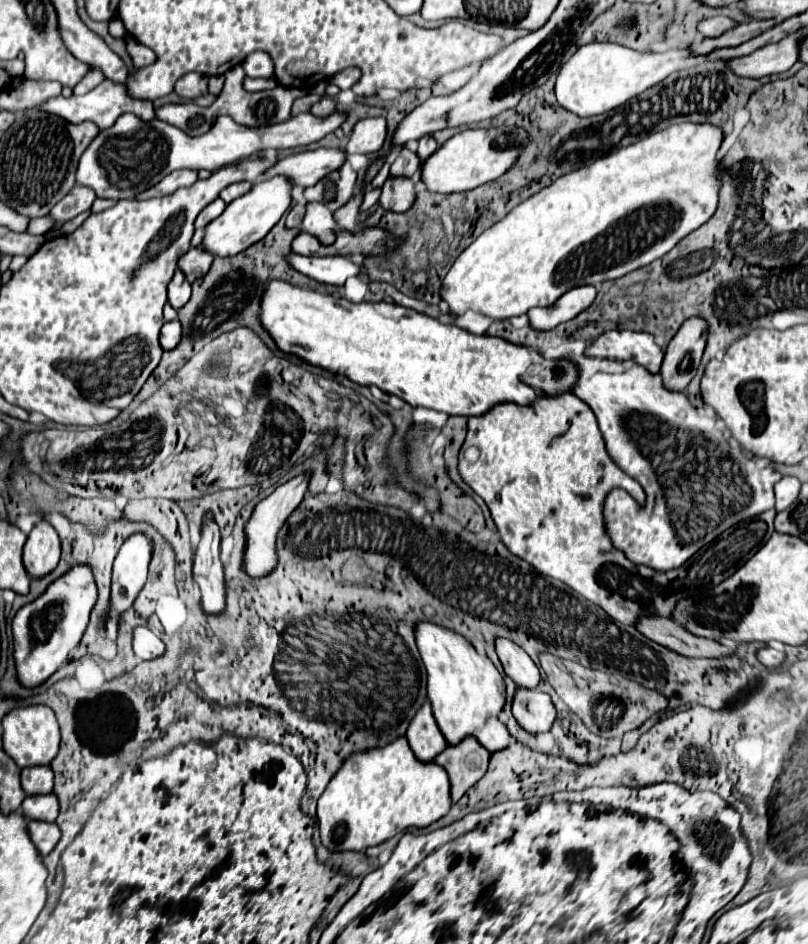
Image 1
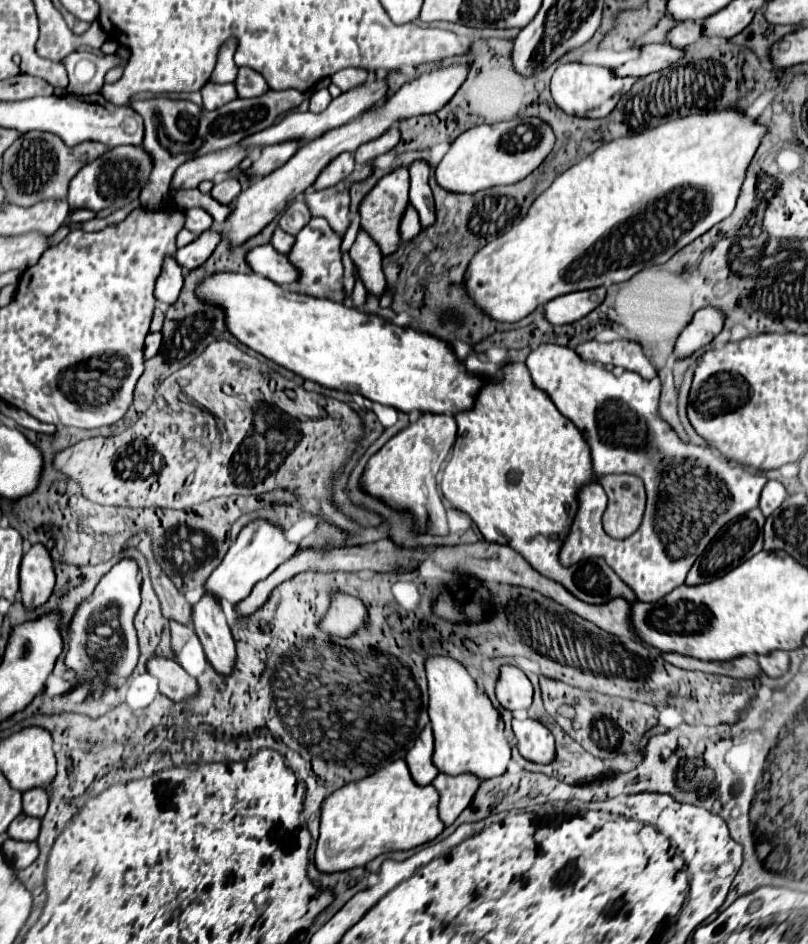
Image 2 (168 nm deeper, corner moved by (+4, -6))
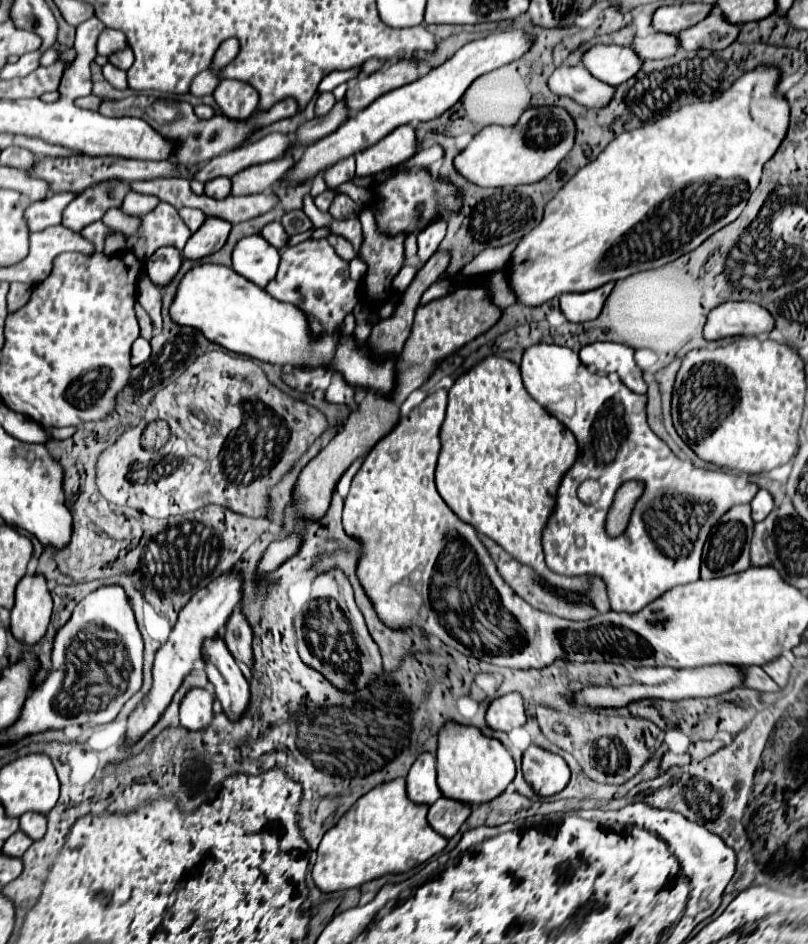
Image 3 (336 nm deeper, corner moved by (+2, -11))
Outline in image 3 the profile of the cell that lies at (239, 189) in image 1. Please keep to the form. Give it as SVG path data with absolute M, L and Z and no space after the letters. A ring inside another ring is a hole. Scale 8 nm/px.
M214 178L210 182L206 182L206 196L210 198L228 198L232 190L232 182L230 178Z

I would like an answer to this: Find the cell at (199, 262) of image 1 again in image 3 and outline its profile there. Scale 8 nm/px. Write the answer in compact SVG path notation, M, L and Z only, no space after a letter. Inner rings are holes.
M206 218L206 222L198 228L196 234L188 240L184 248L184 258L186 260L200 260L208 254L214 254L226 244L230 232L230 224L220 220L220 218Z

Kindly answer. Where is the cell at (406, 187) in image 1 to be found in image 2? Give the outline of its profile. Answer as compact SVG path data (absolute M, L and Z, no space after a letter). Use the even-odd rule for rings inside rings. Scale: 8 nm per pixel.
M410 205L410 209L402 217L402 241L412 241L418 233L420 233L418 213L414 213L414 207Z

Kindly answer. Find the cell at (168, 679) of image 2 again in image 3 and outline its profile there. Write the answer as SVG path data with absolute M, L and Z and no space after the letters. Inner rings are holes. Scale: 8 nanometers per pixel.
M190 688L180 702L180 724L188 730L202 730L212 720L212 696L204 688Z

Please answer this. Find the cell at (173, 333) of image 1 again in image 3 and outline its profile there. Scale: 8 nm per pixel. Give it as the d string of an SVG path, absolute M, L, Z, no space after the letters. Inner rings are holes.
M138 338L134 342L134 346L132 346L132 366L138 366L138 364L146 362L148 356L150 356L150 352L152 352L150 342L144 340L144 338Z

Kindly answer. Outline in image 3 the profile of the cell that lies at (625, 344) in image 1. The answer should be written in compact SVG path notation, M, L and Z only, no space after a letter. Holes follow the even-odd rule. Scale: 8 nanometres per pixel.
M594 342L580 350L580 360L586 366L596 366L596 370L616 372L632 392L646 394L648 390L642 370L634 362L634 350L630 346L618 342Z

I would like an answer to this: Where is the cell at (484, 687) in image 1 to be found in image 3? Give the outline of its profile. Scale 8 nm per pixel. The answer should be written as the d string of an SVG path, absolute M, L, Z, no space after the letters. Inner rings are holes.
M448 722L438 732L436 771L437 784L444 796L476 806L494 800L506 790L514 780L514 760L500 740L484 736L476 726Z

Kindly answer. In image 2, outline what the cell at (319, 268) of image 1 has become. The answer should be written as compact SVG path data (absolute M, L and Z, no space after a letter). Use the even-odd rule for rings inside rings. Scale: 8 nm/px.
M270 243L252 247L246 253L246 263L254 273L270 279L276 285L292 283L298 277L296 269L290 265L288 257L278 253Z

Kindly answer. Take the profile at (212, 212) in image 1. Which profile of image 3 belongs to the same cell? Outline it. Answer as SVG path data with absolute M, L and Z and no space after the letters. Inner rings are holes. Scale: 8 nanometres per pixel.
M182 208L180 210L180 218L190 228L190 232L196 232L204 224L204 220L206 220L206 216L200 210L194 210L194 208Z

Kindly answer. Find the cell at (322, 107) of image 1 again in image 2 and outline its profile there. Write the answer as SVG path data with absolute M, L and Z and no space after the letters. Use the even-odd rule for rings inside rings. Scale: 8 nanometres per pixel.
M318 89L310 97L310 111L312 113L320 113L320 111L324 111L330 105L330 101L332 101L332 97L330 97L328 89Z

